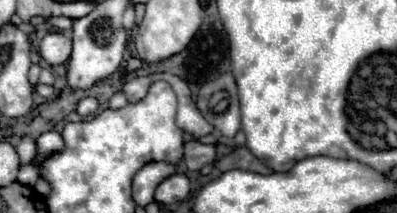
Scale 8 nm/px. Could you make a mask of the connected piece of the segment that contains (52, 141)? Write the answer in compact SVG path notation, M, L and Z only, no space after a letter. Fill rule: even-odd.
M48 131L48 133L42 133L38 137L38 155L34 159L34 165L38 165L42 159L46 159L50 153L54 151L62 151L64 149L64 141L62 141L62 135L56 133L56 131Z

